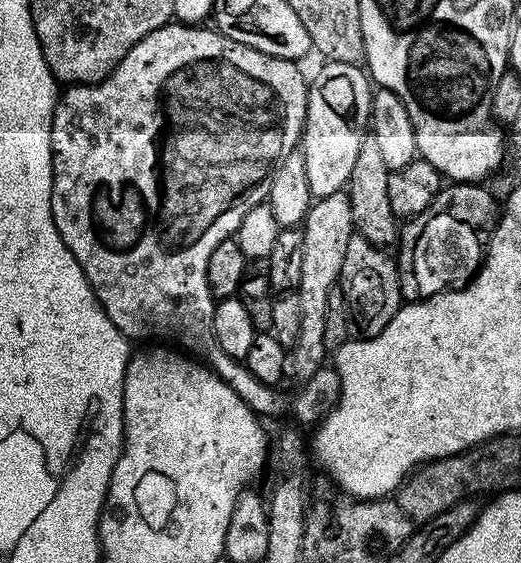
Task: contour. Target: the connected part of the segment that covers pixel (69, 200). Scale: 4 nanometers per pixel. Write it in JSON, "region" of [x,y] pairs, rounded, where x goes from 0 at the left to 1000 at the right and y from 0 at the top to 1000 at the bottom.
{"region":[[[326,41],[326,43],[322,43],[322,44],[315,44],[315,46],[313,46],[313,48],[305,48],[305,50],[303,50],[303,52],[299,52],[299,53],[298,53],[298,55],[290,55],[290,57],[288,57],[288,59],[284,59],[284,62],[280,62],[280,64],[278,64],[278,66],[276,66],[276,67],[274,67],[274,71],[273,71],[273,73],[269,73],[269,75],[267,75],[267,76],[259,76],[259,83],[251,83],[251,91],[244,91],[244,98],[242,98],[242,99],[240,99],[240,101],[238,101],[238,105],[236,105],[236,107],[232,107],[232,110],[230,110],[230,112],[228,112],[228,119],[221,119],[221,126],[219,126],[219,128],[217,128],[217,131],[213,131],[213,133],[211,133],[211,135],[209,135],[209,137],[207,137],[207,140],[205,140],[205,142],[202,142],[202,144],[192,144],[192,146],[190,146],[190,147],[188,147],[188,151],[134,151],[134,153],[131,153],[131,156],[127,156],[127,158],[125,158],[125,160],[123,160],[123,163],[119,163],[119,165],[117,165],[117,167],[115,167],[115,171],[111,171],[111,174],[109,174],[109,192],[107,192],[107,194],[104,194],[104,197],[102,197],[102,231],[100,231],[100,233],[98,233],[98,254],[100,254],[100,256],[102,256],[102,337],[100,337],[100,339],[98,339],[98,375],[100,375],[100,377],[102,377],[102,387],[104,387],[104,389],[106,389],[106,403],[107,403],[107,405],[109,405],[109,409],[111,409],[111,410],[113,410],[113,417],[115,417],[115,419],[117,419],[117,423],[119,423],[119,425],[121,425],[121,432],[129,432],[129,439],[131,439],[131,440],[132,440],[132,444],[134,444],[134,446],[136,446],[136,453],[144,453],[144,460],[146,460],[146,462],[148,462],[148,465],[150,465],[150,467],[152,467],[152,474],[159,474],[159,488],[161,488],[161,490],[163,490],[163,494],[165,494],[165,496],[167,496],[167,503],[169,503],[169,504],[171,504],[171,508],[173,508],[173,510],[175,510],[175,512],[177,512],[177,513],[179,513],[179,520],[180,520],[180,524],[184,524],[184,528],[186,528],[186,535],[188,535],[188,536],[190,536],[190,540],[192,540],[192,542],[194,542],[194,544],[196,544],[196,545],[198,545],[198,552],[200,552],[200,554],[202,554],[202,558],[203,558],[203,560],[205,560],[205,567],[213,567],[213,574],[221,574],[221,581],[223,581],[223,583],[225,583],[225,586],[226,586],[226,588],[230,588],[230,590],[232,590],[232,591],[234,591],[234,593],[236,593],[236,597],[240,597],[240,599],[242,599],[242,600],[244,600],[244,602],[253,602],[253,604],[255,604],[255,606],[257,606],[257,607],[261,607],[261,606],[259,606],[259,604],[263,604],[263,606],[278,606],[278,607],[271,607],[271,609],[324,609],[324,607],[317,607],[317,606],[334,606],[334,609],[336,609],[336,611],[340,611],[340,613],[342,613],[342,616],[340,616],[340,615],[338,615],[338,618],[340,618],[340,620],[342,620],[342,622],[347,622],[347,623],[353,623],[353,625],[355,625],[355,627],[357,627],[357,629],[363,629],[363,631],[369,631],[369,632],[370,632],[370,634],[372,634],[372,636],[378,636],[378,638],[384,638],[384,639],[386,639],[386,641],[388,641],[388,643],[392,643],[392,647],[393,647],[393,648],[395,648],[395,650],[399,650],[399,654],[403,654],[403,655],[407,655],[407,657],[409,657],[409,661],[411,661],[411,663],[415,663],[415,664],[417,664],[417,668],[420,668],[420,670],[424,670],[424,671],[426,671],[426,673],[430,673],[430,677],[432,677],[432,679],[434,679],[434,680],[438,680],[438,684],[440,684],[440,686],[441,686],[441,687],[443,687],[443,694],[451,694],[451,702],[459,702],[459,709],[466,709],[466,716],[474,716],[474,723],[476,723],[476,725],[478,725],[478,728],[482,728],[482,730],[484,730],[484,732],[486,732],[486,734],[489,734],[489,735],[493,735],[493,739],[495,739],[495,742],[501,742],[501,744],[511,744],[511,742],[509,742],[509,741],[539,741],[539,739],[543,739],[543,737],[545,737],[545,734],[547,734],[547,732],[551,732],[551,730],[553,730],[553,726],[555,726],[555,712],[553,712],[553,709],[551,709],[551,707],[547,707],[547,705],[545,705],[545,702],[543,702],[543,700],[539,700],[539,698],[537,698],[537,696],[539,696],[539,694],[541,694],[541,693],[539,693],[539,691],[537,691],[537,689],[532,689],[532,687],[526,687],[526,686],[520,686],[520,684],[507,684],[507,682],[505,682],[505,680],[497,680],[497,673],[489,673],[489,666],[482,666],[482,659],[480,659],[480,657],[478,657],[478,650],[476,650],[476,647],[470,647],[470,645],[464,645],[464,643],[459,643],[459,641],[453,641],[453,638],[449,638],[449,636],[447,636],[447,634],[438,634],[438,631],[434,631],[434,629],[432,629],[432,627],[430,627],[430,625],[428,625],[428,622],[426,622],[426,620],[424,620],[424,618],[422,618],[422,616],[420,616],[420,609],[418,609],[418,607],[417,607],[417,604],[415,604],[415,602],[413,602],[413,595],[411,595],[411,593],[409,593],[409,551],[411,551],[411,547],[413,547],[413,529],[411,529],[411,526],[409,526],[409,520],[407,520],[407,517],[405,517],[405,515],[401,515],[401,504],[399,504],[399,503],[397,503],[397,460],[405,460],[405,446],[413,446],[413,439],[420,439],[420,432],[428,432],[428,430],[430,430],[430,428],[436,428],[436,426],[441,426],[441,423],[445,423],[445,421],[447,421],[447,419],[449,419],[449,416],[453,416],[453,412],[455,412],[455,405],[457,405],[457,403],[459,403],[459,396],[466,396],[466,382],[474,382],[474,375],[482,375],[482,368],[489,368],[489,366],[491,366],[491,364],[497,364],[497,362],[503,362],[503,359],[507,359],[507,357],[509,357],[509,355],[511,355],[511,352],[514,352],[514,346],[516,346],[516,341],[518,341],[518,339],[520,339],[520,325],[522,325],[522,323],[524,323],[524,309],[526,309],[526,307],[530,307],[530,304],[532,304],[532,300],[534,300],[534,298],[536,298],[536,295],[537,295],[537,293],[541,293],[541,290],[545,290],[545,288],[547,288],[547,286],[549,286],[549,282],[551,282],[551,281],[555,281],[555,279],[557,279],[557,277],[559,277],[559,275],[560,275],[560,272],[562,272],[562,270],[564,270],[564,268],[566,268],[566,266],[568,266],[568,265],[570,265],[570,263],[572,263],[572,258],[574,258],[574,252],[576,252],[576,247],[578,247],[578,240],[580,240],[580,236],[583,236],[583,234],[585,234],[585,199],[587,199],[587,197],[589,197],[589,190],[591,190],[591,188],[593,188],[593,155],[591,155],[591,149],[589,149],[589,137],[583,137],[583,133],[582,133],[582,131],[578,131],[578,130],[576,130],[576,126],[574,126],[574,124],[570,124],[570,119],[574,119],[574,115],[572,115],[572,110],[570,110],[570,108],[555,108],[555,107],[553,107],[553,105],[551,105],[551,103],[532,103],[532,101],[522,101],[522,99],[520,99],[520,98],[512,98],[512,96],[507,96],[507,94],[505,94],[505,91],[489,91],[489,89],[488,89],[488,87],[484,87],[484,85],[482,85],[482,83],[474,83],[474,82],[472,82],[472,80],[468,80],[468,78],[466,78],[466,76],[459,76],[459,75],[457,75],[457,73],[453,73],[453,71],[451,71],[451,69],[443,69],[443,67],[441,67],[441,66],[432,66],[432,64],[430,64],[430,62],[428,62],[428,60],[424,60],[424,59],[422,59],[422,55],[418,55],[418,53],[417,53],[417,52],[415,52],[415,50],[409,50],[409,52],[386,52],[386,50],[393,50],[393,48],[380,48],[380,46],[378,46],[378,44],[376,44],[376,43],[370,43],[370,41]]]}

